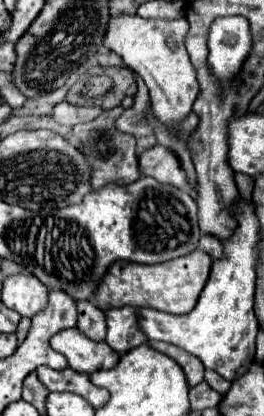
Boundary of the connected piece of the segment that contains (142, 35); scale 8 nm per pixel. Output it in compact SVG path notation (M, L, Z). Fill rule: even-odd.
M119 16L109 20L109 30L105 34L105 46L119 54L125 64L135 70L147 84L155 116L175 132L177 122L181 122L189 112L199 94L199 84L195 80L195 68L189 62L185 50L185 36L189 22L181 20L143 20L139 16Z

